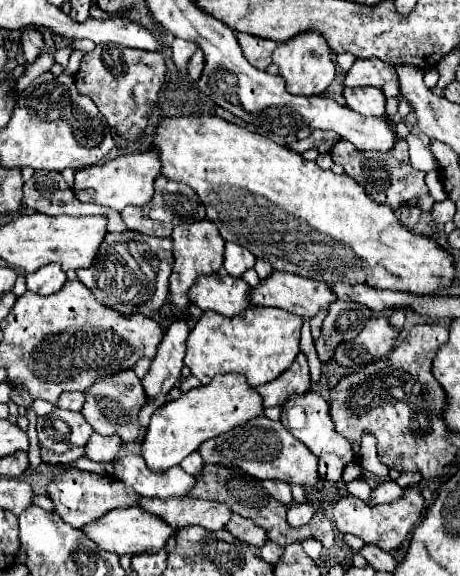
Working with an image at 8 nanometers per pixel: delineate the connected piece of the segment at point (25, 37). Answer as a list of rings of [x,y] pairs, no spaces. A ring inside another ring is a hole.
[[[27,29],[21,33],[21,49],[23,49],[23,55],[27,61],[35,61],[43,49],[45,49],[45,39],[43,39],[43,33],[39,29]]]

